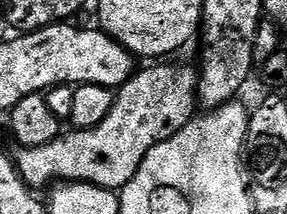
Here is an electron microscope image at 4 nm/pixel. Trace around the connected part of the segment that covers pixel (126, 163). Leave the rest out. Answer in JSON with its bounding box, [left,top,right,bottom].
[18,65,200,192]

